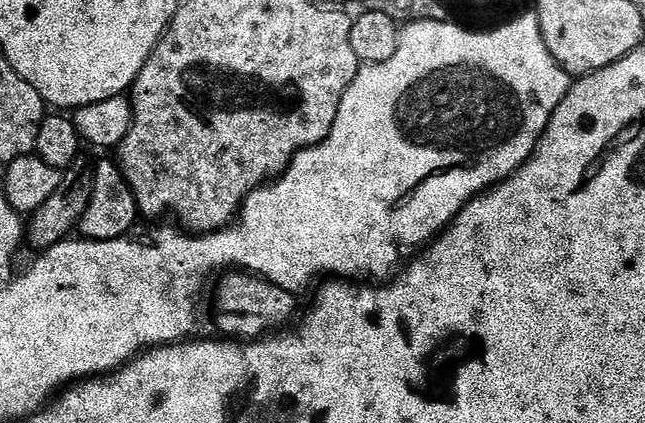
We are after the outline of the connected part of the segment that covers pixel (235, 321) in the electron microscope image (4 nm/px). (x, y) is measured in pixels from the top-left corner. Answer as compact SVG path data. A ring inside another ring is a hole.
M243 270L225 271L219 280L220 285L216 288L216 324L224 331L225 337L237 342L258 340L277 330L287 329L297 319L297 297L282 290L282 286L274 286L274 282Z

